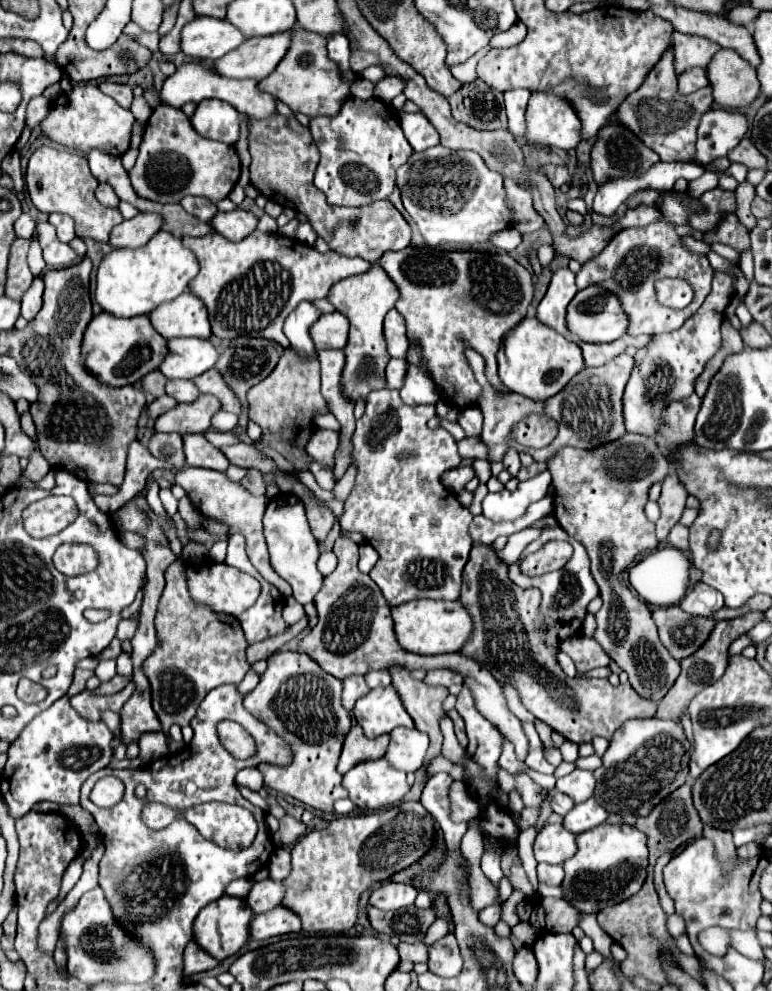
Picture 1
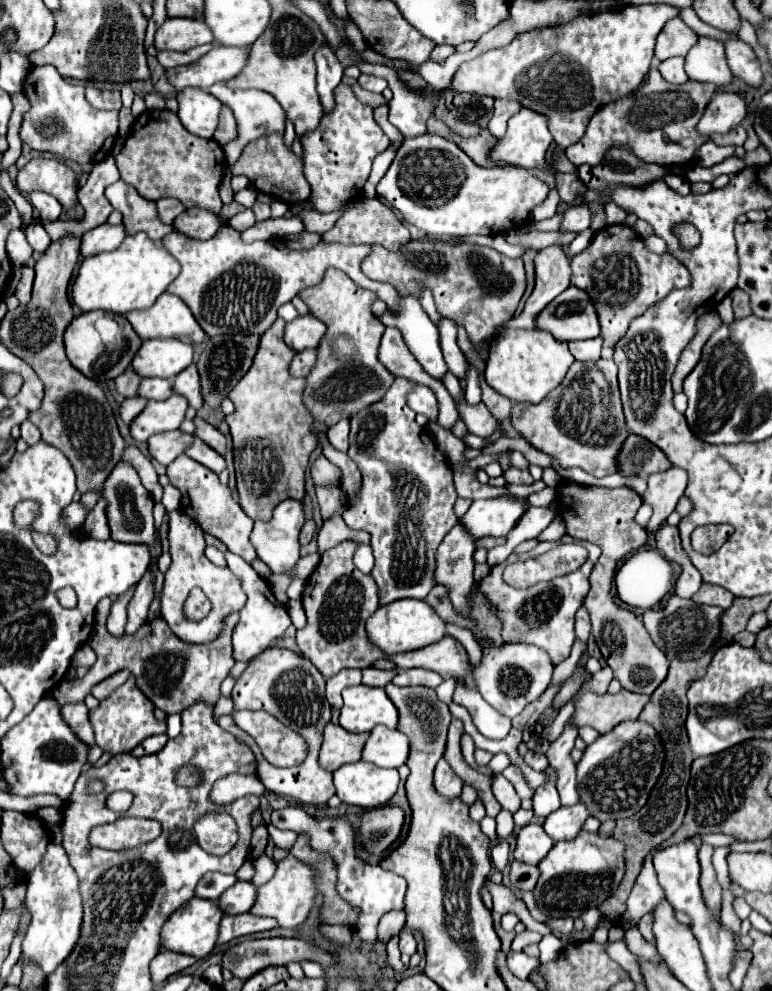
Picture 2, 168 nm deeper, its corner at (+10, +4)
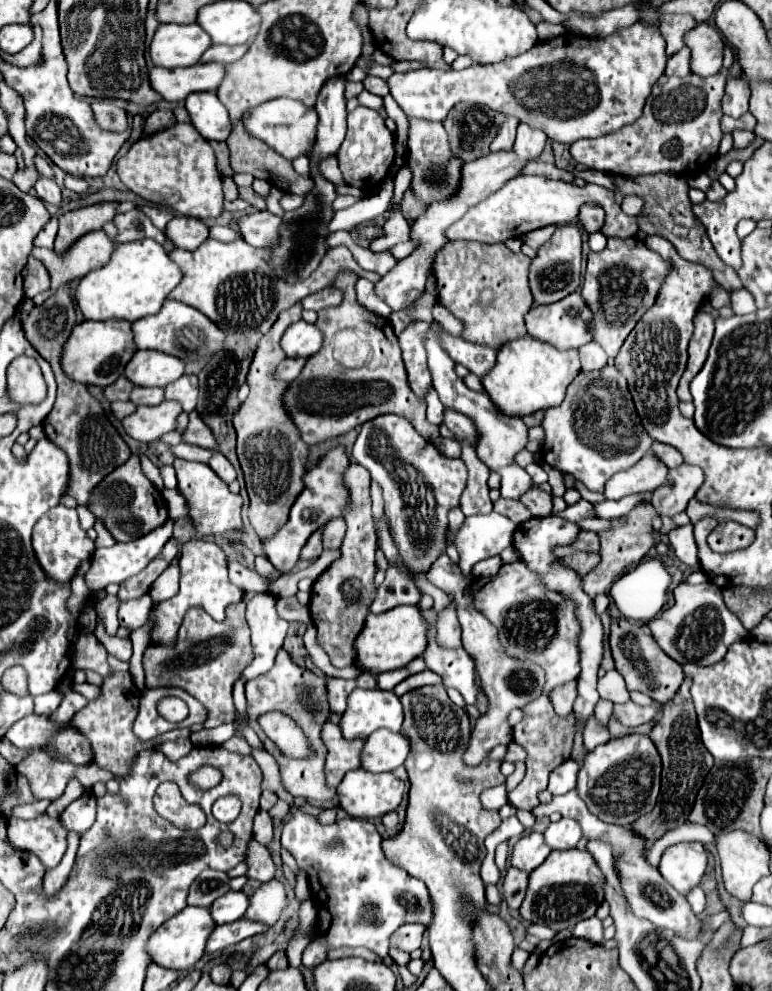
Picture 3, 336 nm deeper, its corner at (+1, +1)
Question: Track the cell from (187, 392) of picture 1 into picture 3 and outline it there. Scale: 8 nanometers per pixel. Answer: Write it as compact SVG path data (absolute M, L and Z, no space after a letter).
M134 387L130 393L130 401L134 405L158 405L162 403L162 389L160 387Z

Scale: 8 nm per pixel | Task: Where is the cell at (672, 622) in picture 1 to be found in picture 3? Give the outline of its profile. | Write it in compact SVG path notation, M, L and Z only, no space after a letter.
M684 581L674 589L674 599L676 603L670 609L666 609L660 617L648 621L648 627L652 631L654 641L662 647L662 651L680 665L714 665L724 659L732 643L742 641L750 635L742 627L738 617L726 607L722 599L722 589L712 581L700 585L690 585Z

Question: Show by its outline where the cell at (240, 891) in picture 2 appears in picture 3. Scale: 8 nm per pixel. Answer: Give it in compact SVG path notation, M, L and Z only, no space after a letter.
M228 891L210 905L210 915L216 925L238 921L248 907L248 897L242 891Z

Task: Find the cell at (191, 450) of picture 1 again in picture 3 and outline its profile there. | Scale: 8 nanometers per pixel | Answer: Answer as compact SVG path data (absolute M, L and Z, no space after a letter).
M214 451L214 459L210 459L210 467L214 469L214 473L224 481L224 483L232 483L236 479L236 469L232 467L232 463L218 451Z

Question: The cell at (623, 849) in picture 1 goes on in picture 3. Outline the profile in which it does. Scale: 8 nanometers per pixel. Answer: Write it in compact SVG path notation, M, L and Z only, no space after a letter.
M578 849L552 851L546 863L542 863L538 871L532 871L532 875L528 875L526 897L518 909L520 917L526 923L546 925L556 933L564 929L572 929L576 923L592 917L598 905L604 901L602 883L604 877L598 871L588 851L578 851Z

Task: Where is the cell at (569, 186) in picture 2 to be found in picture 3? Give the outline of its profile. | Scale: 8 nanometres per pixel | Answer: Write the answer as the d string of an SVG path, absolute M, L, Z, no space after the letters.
M582 205L578 221L586 233L596 233L604 225L604 209L598 205Z

